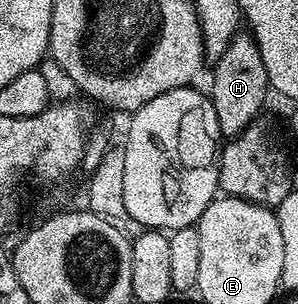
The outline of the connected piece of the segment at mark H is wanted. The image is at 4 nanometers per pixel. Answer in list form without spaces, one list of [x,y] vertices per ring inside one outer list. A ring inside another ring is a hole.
[[[245,31],[231,39],[227,51],[216,58],[214,65],[217,66],[213,69],[213,86],[207,89],[207,96],[215,107],[215,119],[222,138],[232,139],[260,118],[257,116],[265,105],[265,96],[271,93],[267,67],[257,46],[257,38]]]

